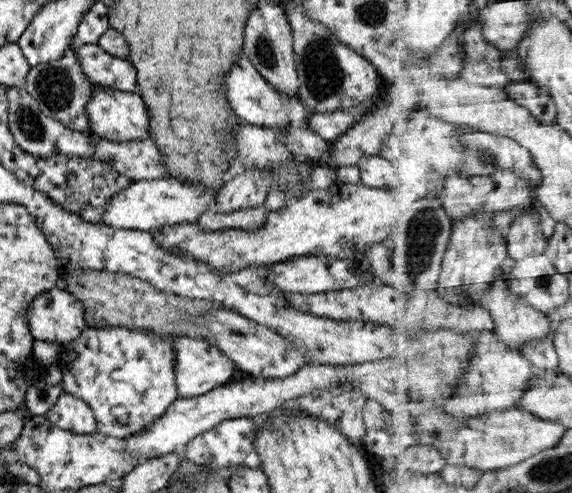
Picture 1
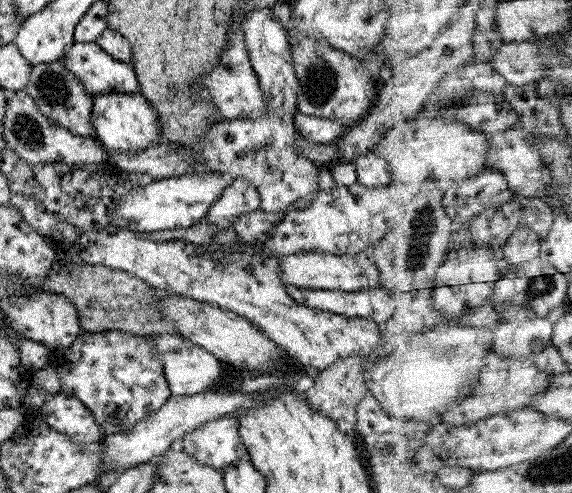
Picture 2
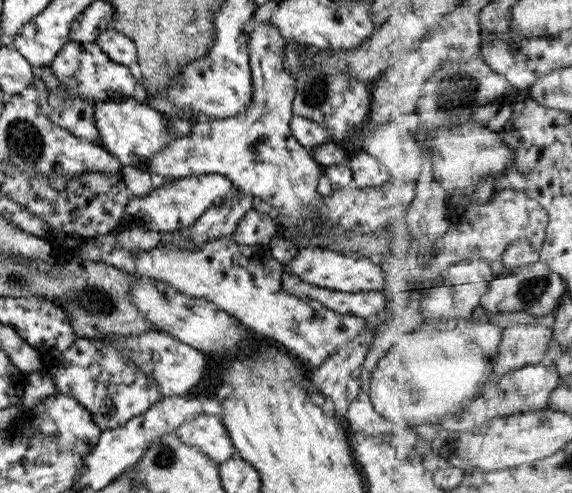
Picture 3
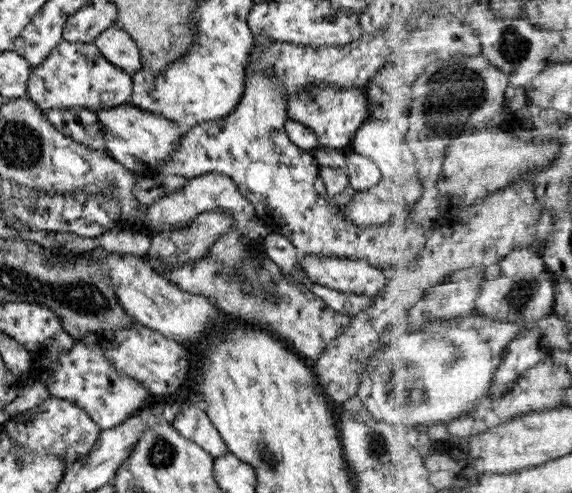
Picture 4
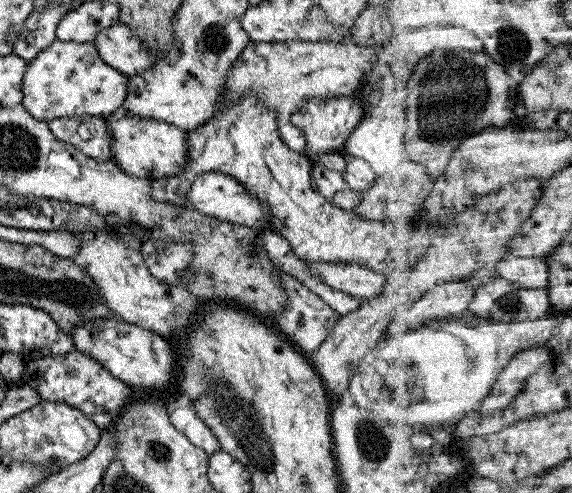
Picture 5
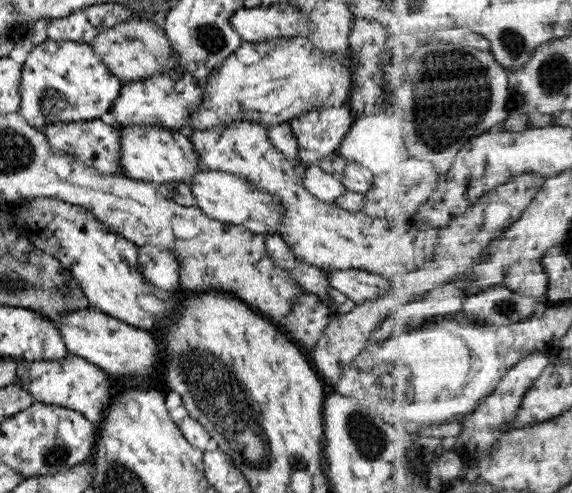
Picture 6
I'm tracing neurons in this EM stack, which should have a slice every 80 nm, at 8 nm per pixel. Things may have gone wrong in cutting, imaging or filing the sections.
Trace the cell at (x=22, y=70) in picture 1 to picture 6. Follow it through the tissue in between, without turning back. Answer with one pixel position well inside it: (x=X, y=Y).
(x=1, y=81)

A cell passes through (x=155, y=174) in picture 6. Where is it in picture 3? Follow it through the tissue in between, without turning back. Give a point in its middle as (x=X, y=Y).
(x=132, y=130)

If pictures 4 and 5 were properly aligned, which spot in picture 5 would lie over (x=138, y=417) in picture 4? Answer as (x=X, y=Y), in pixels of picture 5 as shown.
(x=138, y=417)

